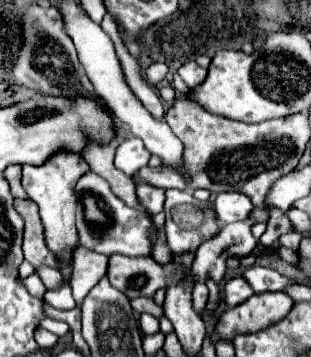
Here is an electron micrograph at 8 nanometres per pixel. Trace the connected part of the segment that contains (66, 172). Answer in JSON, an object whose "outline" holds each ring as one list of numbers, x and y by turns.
{"outline":[[60,153,50,157,42,167,32,167,32,165,24,165,22,167,22,187,28,193,28,197,38,205,40,209,40,219,44,225,44,239,46,239,46,247,58,255,58,271,62,273,62,285,58,289,46,291,44,301,50,303,56,309,74,309,76,301,72,297,72,289,70,289,70,277,72,277,72,253,74,249,80,245,78,241,78,231,76,231,76,179,80,179,80,175,88,173,88,163,80,159,80,155,74,153]]}

